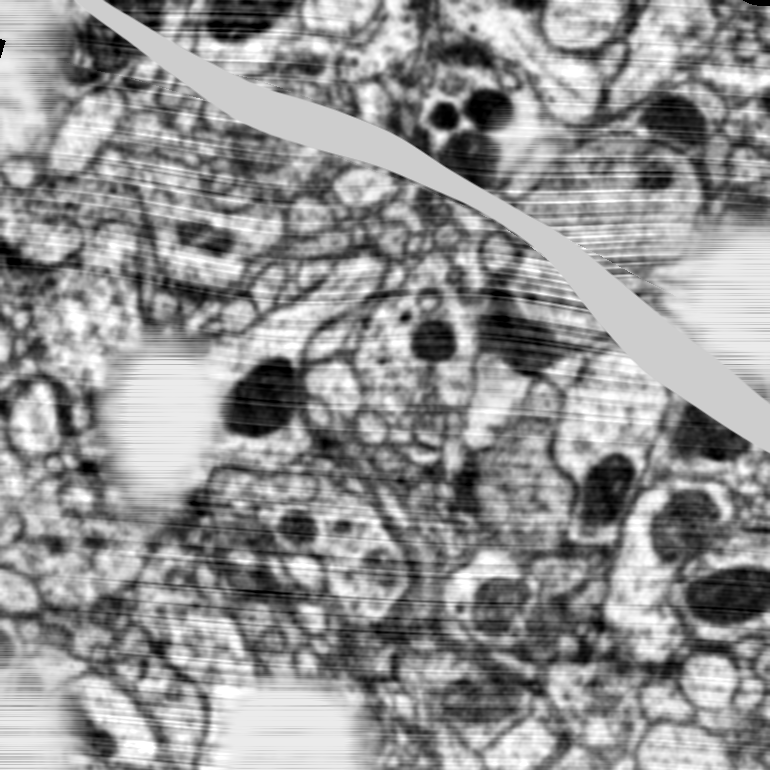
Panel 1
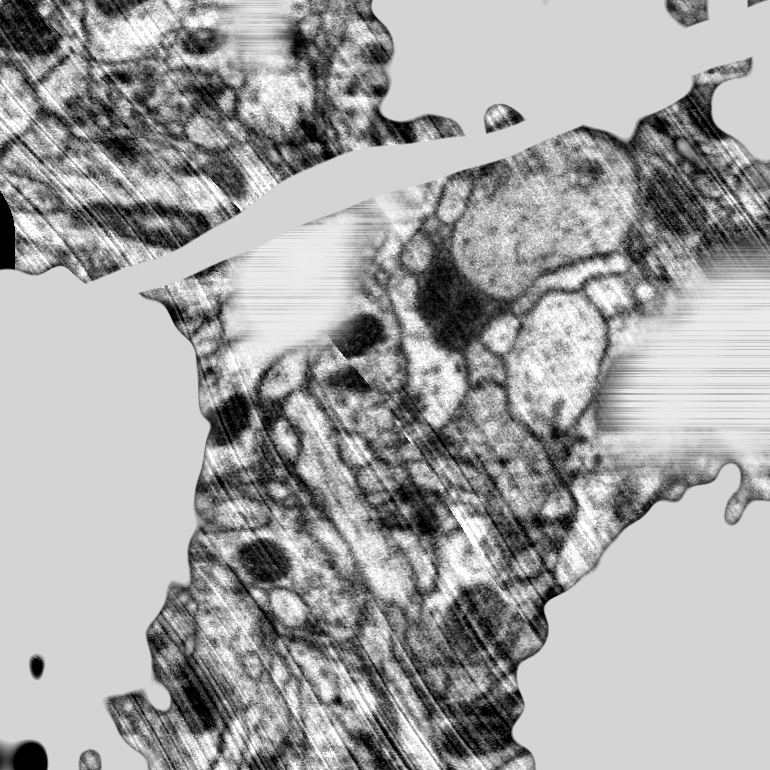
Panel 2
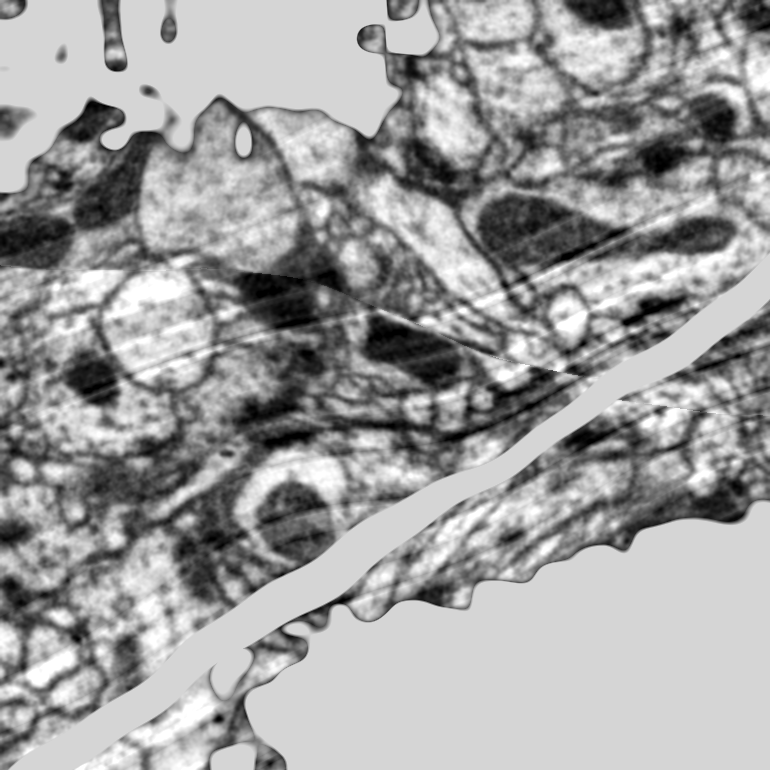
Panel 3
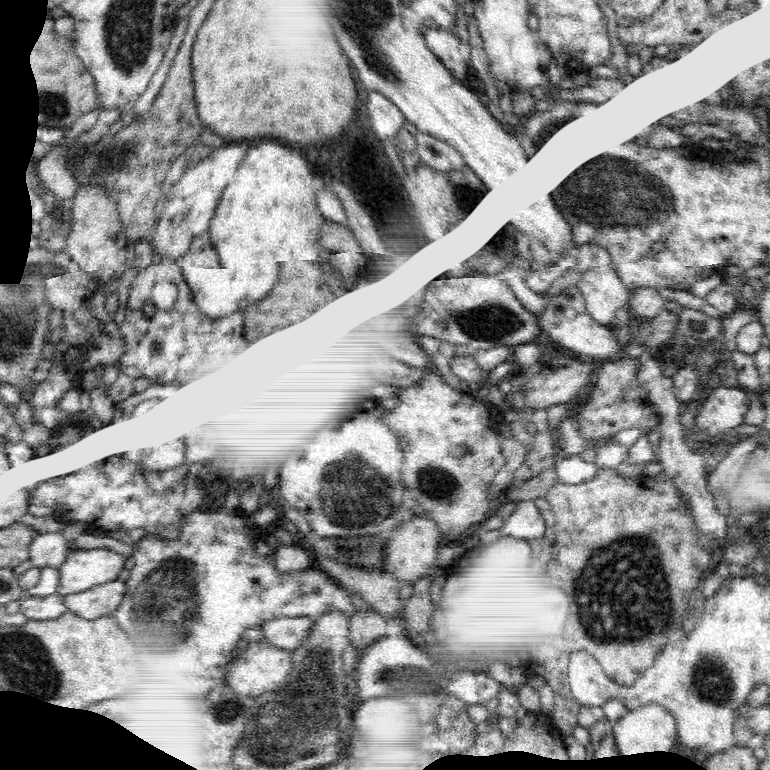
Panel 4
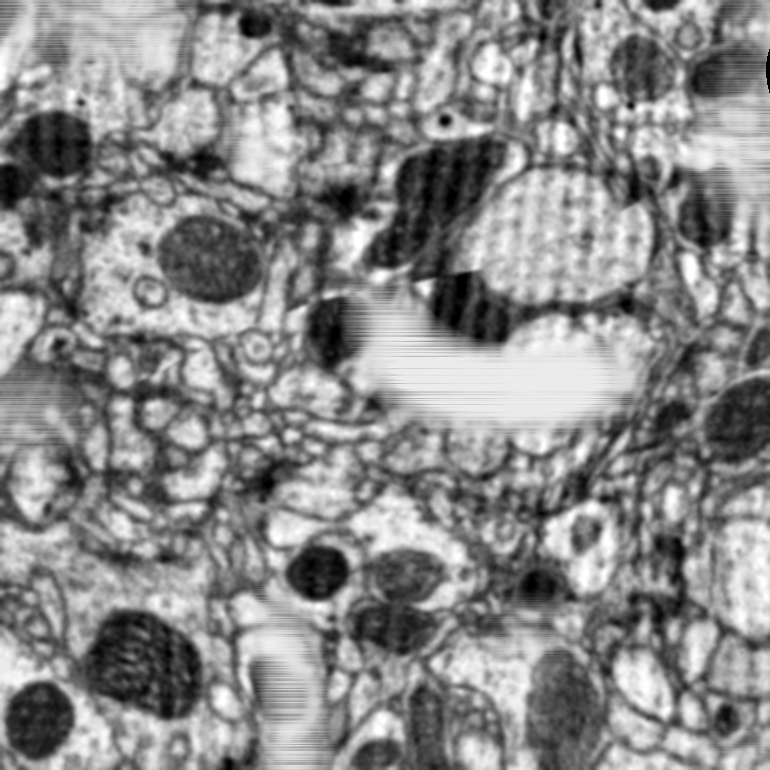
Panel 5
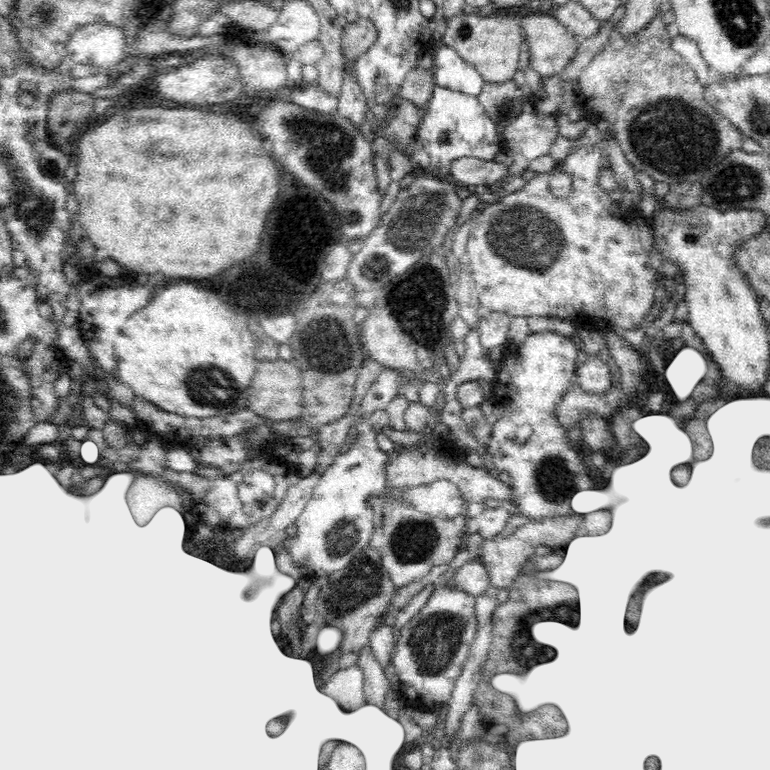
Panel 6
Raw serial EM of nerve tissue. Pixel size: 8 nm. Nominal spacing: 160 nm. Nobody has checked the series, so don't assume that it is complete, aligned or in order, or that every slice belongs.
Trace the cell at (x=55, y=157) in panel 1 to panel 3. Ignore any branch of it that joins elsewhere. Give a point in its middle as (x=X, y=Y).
(x=769, y=79)

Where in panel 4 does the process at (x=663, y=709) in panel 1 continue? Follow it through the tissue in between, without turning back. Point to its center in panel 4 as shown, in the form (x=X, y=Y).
(x=100, y=601)

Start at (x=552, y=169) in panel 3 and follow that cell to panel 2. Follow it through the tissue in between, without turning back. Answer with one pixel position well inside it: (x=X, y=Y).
(x=208, y=134)

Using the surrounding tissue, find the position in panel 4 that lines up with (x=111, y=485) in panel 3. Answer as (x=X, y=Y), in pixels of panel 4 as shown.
(x=195, y=448)

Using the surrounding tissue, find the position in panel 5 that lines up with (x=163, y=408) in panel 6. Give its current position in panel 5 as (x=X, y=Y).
(x=575, y=440)

